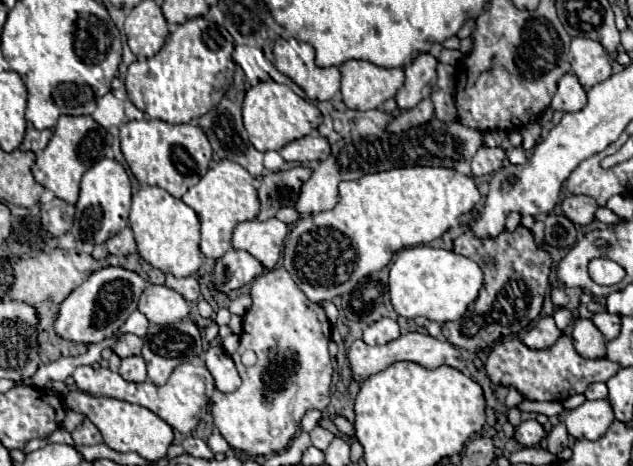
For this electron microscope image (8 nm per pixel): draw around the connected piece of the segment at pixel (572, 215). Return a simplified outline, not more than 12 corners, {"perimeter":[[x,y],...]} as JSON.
{"perimeter":[[589,196],[565,198],[563,214],[575,224],[593,222],[597,202]]}

